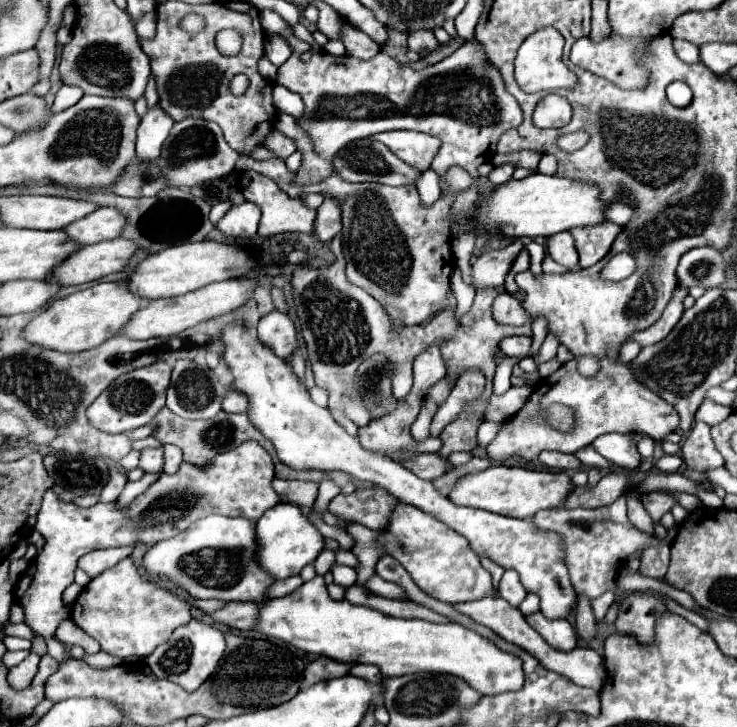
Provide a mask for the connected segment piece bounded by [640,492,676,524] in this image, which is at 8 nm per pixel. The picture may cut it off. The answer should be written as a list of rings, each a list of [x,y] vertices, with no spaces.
[[[648,492],[648,494],[642,494],[640,496],[646,512],[650,514],[652,522],[656,524],[666,512],[670,512],[670,508],[676,504],[676,500],[668,494],[660,494],[660,492]]]

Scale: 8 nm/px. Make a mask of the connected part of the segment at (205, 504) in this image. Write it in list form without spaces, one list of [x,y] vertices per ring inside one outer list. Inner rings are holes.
[[[250,440],[226,454],[218,454],[204,468],[184,462],[180,466],[180,472],[174,476],[160,474],[160,478],[144,494],[136,496],[130,506],[124,508],[118,508],[114,502],[98,502],[90,508],[62,504],[54,490],[46,490],[36,522],[36,530],[44,536],[46,546],[36,556],[34,564],[28,566],[14,591],[16,602],[26,612],[26,624],[34,630],[34,634],[46,640],[50,656],[59,664],[65,662],[68,660],[66,648],[54,638],[54,630],[68,616],[62,602],[62,592],[74,582],[72,574],[82,554],[98,548],[136,544],[152,546],[160,540],[176,536],[176,532],[186,530],[192,522],[214,512],[220,516],[240,516],[256,522],[268,508],[280,502],[276,492],[272,490],[272,478],[274,462],[270,454],[258,442]]]

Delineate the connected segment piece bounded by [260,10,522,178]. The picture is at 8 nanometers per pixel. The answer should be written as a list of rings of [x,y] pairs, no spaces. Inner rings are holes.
[[[262,10],[260,12],[260,24],[270,36],[282,36],[288,46],[292,48],[292,56],[278,68],[278,82],[286,86],[292,92],[298,92],[304,100],[304,116],[296,120],[296,124],[310,136],[314,152],[326,160],[338,152],[338,148],[344,148],[348,142],[366,138],[378,132],[390,132],[390,130],[416,130],[430,136],[436,136],[442,146],[438,152],[438,160],[432,160],[432,170],[436,170],[440,176],[450,166],[460,166],[466,172],[470,172],[474,178],[478,178],[478,166],[484,162],[484,154],[488,152],[488,160],[492,158],[492,146],[496,148],[498,136],[504,134],[510,128],[516,128],[522,124],[522,110],[518,102],[504,90],[502,78],[498,76],[498,70],[490,68],[486,64],[486,56],[482,56],[482,48],[478,48],[478,42],[464,42],[454,54],[444,58],[442,62],[428,66],[424,70],[412,70],[406,64],[398,64],[394,58],[390,58],[384,52],[378,52],[370,60],[360,60],[354,56],[332,56],[332,54],[318,54],[312,52],[312,58],[308,62],[300,60],[300,40],[294,36],[292,28],[286,24],[286,20],[276,14],[274,10]],[[430,110],[480,110],[474,118],[460,118],[454,114],[436,114]]]

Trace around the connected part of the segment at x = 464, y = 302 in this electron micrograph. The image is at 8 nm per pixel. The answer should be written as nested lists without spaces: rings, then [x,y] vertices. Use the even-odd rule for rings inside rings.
[[[456,266],[450,274],[450,280],[452,280],[452,292],[458,300],[458,306],[456,306],[456,316],[464,316],[464,312],[470,310],[472,306],[472,300],[474,300],[474,288],[472,286],[466,286],[460,278],[460,268]]]

